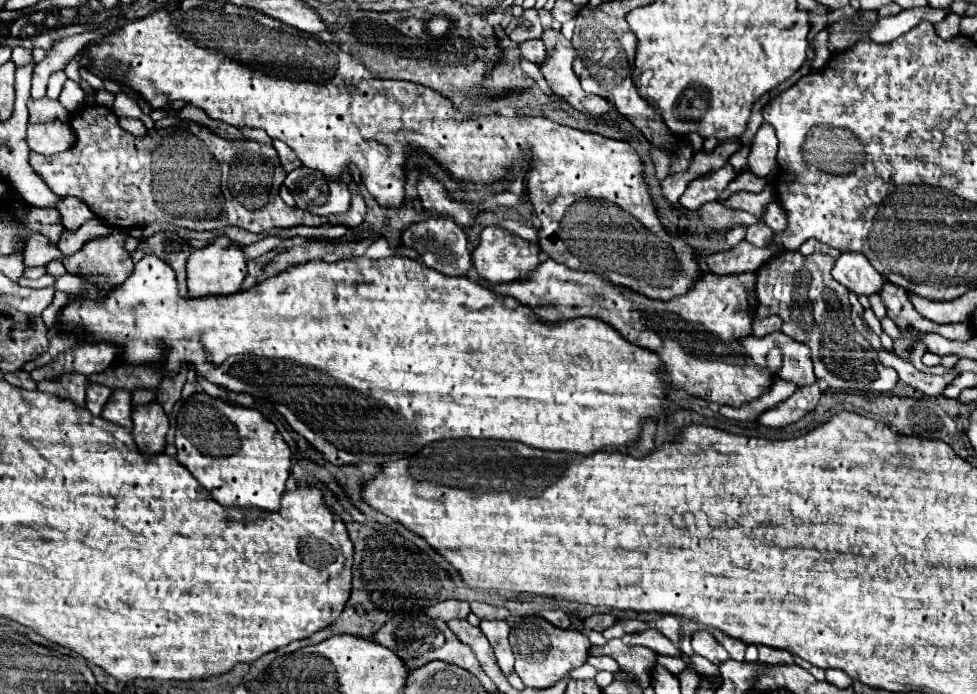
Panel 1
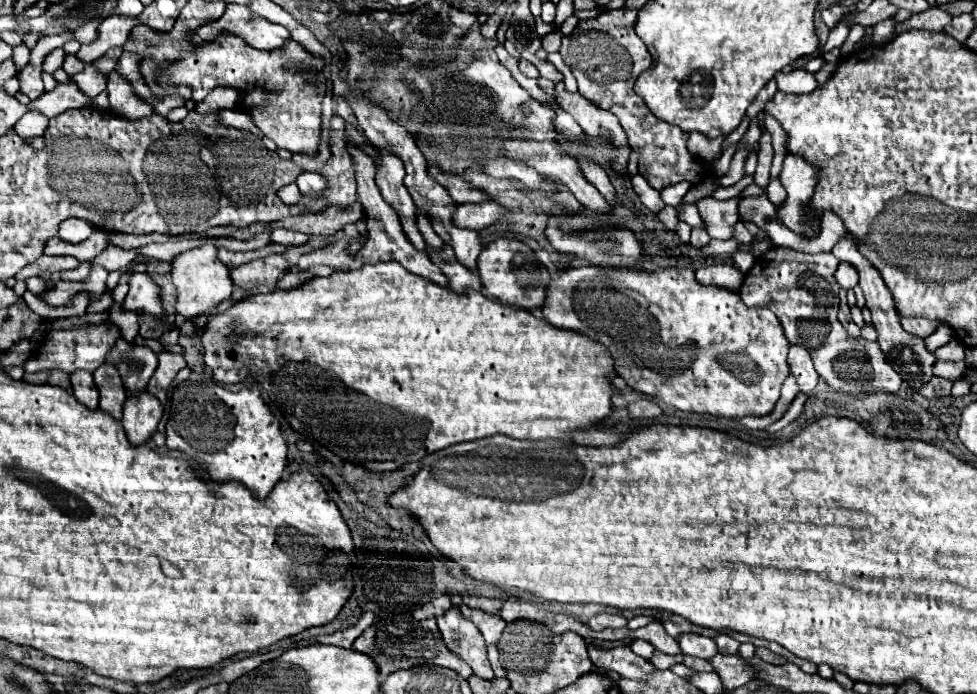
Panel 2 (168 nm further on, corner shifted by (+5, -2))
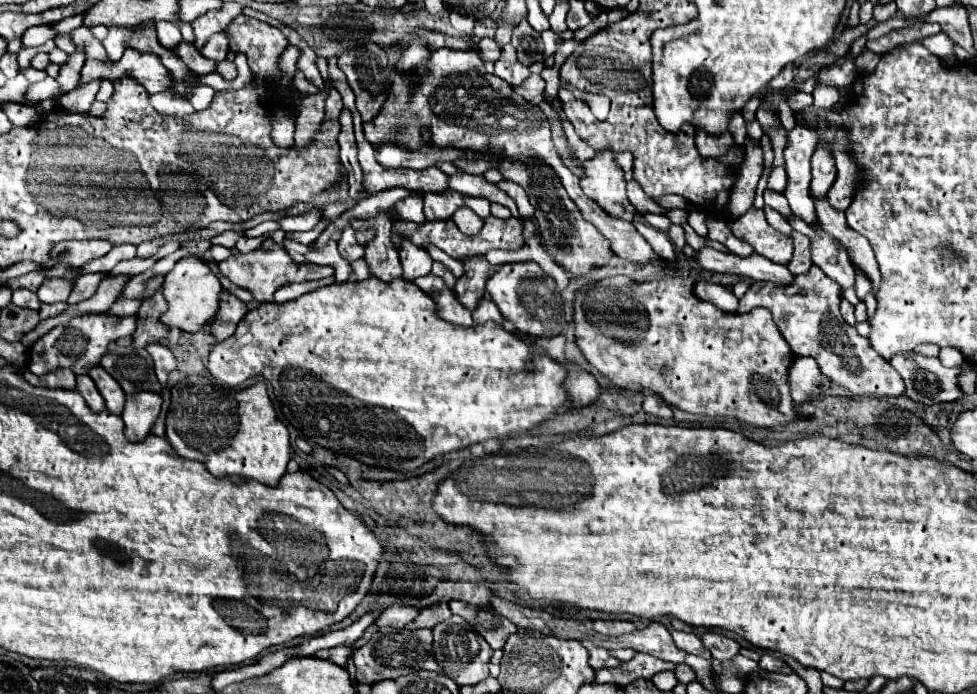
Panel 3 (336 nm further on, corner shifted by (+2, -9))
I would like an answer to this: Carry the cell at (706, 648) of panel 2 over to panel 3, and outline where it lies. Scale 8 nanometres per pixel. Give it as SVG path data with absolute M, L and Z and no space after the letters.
M673 629L671 635L673 635L675 645L677 645L679 649L683 649L685 653L693 653L693 655L701 655L701 657L711 659L709 651L703 647L703 643L701 643L701 639L699 639L697 635L693 635L693 633L685 633L685 631L675 631L675 629Z

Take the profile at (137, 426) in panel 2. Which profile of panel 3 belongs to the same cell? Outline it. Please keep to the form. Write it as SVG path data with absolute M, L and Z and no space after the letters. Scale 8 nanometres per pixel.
M143 391L127 397L125 409L121 413L125 421L125 437L129 441L143 441L149 435L151 425L159 417L159 411L161 411L161 397L157 393Z

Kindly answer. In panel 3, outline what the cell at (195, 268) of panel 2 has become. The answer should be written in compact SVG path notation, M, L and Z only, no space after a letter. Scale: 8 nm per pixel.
M197 257L181 259L165 275L165 281L163 281L167 313L163 313L161 321L169 327L177 327L181 331L195 333L215 317L215 313L219 309L219 293L221 293L221 283L205 261L201 261Z

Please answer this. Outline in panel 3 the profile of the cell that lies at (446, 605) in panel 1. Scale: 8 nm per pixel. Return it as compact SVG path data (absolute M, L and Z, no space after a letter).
M435 603L431 607L421 609L421 613L405 629L409 629L409 631L417 631L417 629L425 629L425 627L431 629L431 627L435 627L437 623L441 623L449 617L451 617L449 605L447 603Z

